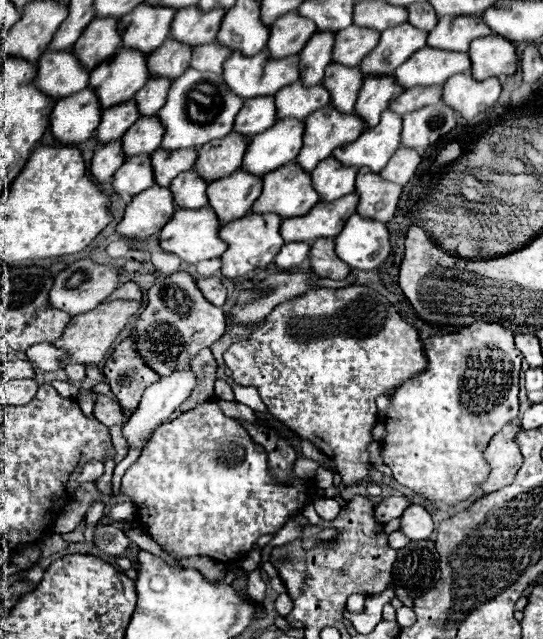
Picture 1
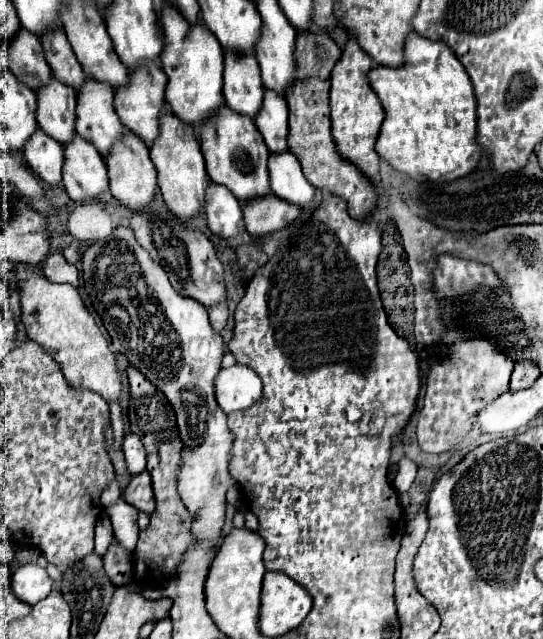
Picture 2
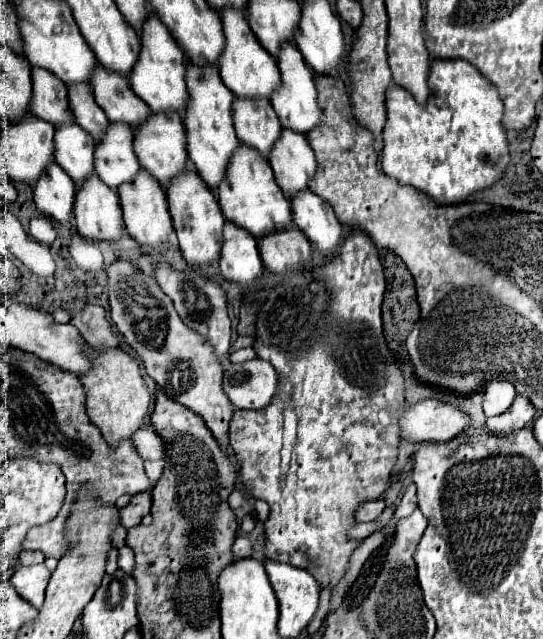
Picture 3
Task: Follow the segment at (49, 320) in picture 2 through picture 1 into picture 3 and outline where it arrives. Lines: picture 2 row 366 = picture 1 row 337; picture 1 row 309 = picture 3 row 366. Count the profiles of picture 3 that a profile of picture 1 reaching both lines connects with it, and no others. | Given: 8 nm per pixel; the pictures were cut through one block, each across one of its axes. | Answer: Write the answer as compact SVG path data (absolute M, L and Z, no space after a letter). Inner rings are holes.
M94 348L90 350L96 366L92 368L92 374L84 374L84 378L80 378L86 390L88 416L100 428L106 444L116 448L122 440L132 440L132 434L146 424L152 408L152 392L148 390L140 374L140 366L132 356L122 350L106 350L102 354L94 352Z

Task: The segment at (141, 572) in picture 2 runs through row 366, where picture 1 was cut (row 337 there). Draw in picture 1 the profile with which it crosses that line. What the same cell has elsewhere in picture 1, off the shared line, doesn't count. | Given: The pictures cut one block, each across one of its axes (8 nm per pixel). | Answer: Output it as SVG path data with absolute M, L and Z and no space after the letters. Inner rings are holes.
M134 336L126 338L114 348L112 356L104 366L104 376L126 412L134 410L140 404L142 392L152 382L160 380L160 376L138 354Z

